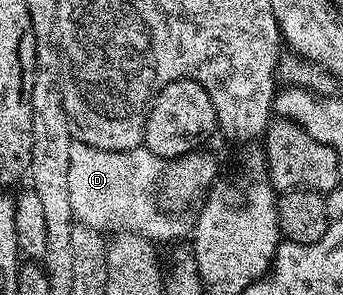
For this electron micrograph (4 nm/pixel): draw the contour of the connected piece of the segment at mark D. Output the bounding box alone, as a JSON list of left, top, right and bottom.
[68,142,174,242]

